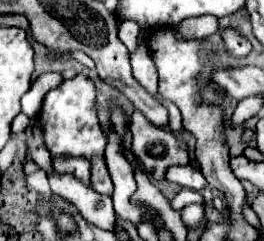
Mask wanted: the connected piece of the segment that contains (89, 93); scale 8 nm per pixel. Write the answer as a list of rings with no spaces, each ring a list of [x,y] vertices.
[[[74,76],[72,80],[62,80],[60,86],[44,96],[40,120],[44,124],[46,146],[52,154],[68,152],[74,156],[86,156],[92,160],[92,190],[100,194],[112,194],[112,180],[104,164],[104,136],[94,112],[94,82],[88,76]]]

